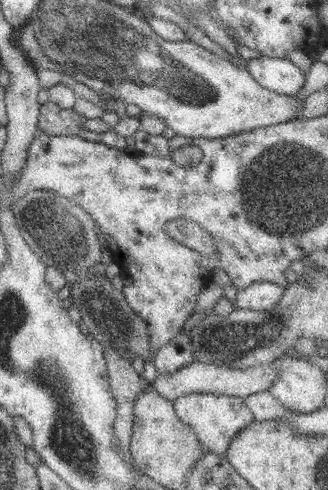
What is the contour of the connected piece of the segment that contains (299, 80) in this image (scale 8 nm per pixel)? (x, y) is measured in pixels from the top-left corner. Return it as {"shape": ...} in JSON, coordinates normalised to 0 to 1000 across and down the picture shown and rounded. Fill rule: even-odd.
{"shape":[[[793,114],[750,127],[744,137],[793,176],[869,194],[902,196],[933,167],[918,139],[884,120]]]}

